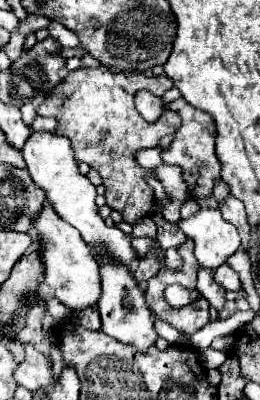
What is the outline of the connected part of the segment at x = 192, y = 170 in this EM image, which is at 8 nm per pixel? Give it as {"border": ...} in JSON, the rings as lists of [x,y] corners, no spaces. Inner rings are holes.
{"border":[[[184,98],[174,100],[178,102],[176,112],[182,116],[182,126],[180,130],[174,134],[174,140],[168,148],[162,150],[162,162],[164,164],[172,164],[172,166],[180,166],[182,168],[182,178],[188,186],[188,196],[190,198],[210,198],[212,196],[212,188],[214,182],[220,178],[220,170],[222,164],[216,156],[216,148],[214,148],[214,140],[216,140],[216,124],[210,118],[210,114],[200,112],[196,108],[192,108]]]}

